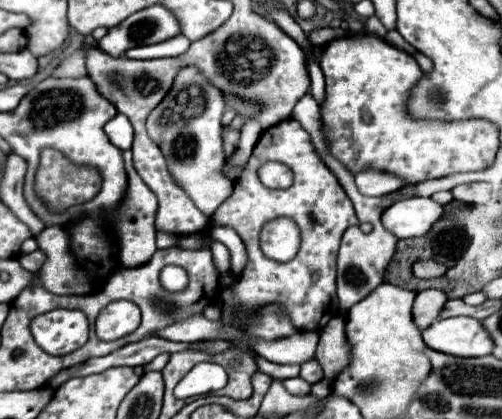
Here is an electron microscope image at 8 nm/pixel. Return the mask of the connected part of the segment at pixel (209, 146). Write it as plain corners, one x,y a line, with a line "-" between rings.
183,68
175,78
173,88
147,116
145,122
147,134
151,136
151,140
155,140
155,144
159,144
167,160
169,174
187,192
193,204
207,216
213,216
213,212
225,202
225,198
233,190
233,182
225,180
221,172
225,164
221,142
223,110
223,94
217,88
213,88
207,82
207,78
199,74
197,68

